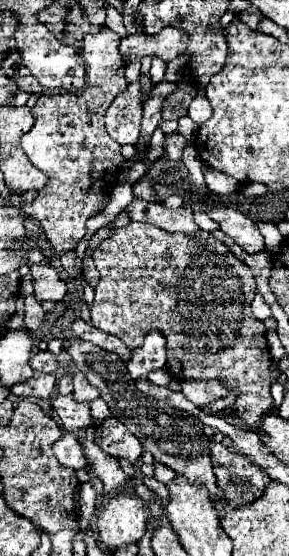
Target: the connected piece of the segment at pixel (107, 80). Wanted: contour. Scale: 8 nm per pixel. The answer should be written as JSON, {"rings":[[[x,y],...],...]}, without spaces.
{"rings":[[[103,27],[95,35],[87,35],[83,39],[81,59],[87,67],[91,67],[89,77],[85,79],[85,87],[77,93],[53,93],[53,95],[45,93],[45,95],[41,95],[37,99],[35,107],[31,109],[33,117],[35,117],[35,125],[31,127],[29,133],[25,133],[25,137],[21,137],[21,147],[27,153],[29,161],[37,169],[47,173],[47,177],[49,177],[49,183],[39,191],[39,197],[33,203],[23,205],[23,211],[25,211],[25,215],[39,219],[47,239],[53,243],[53,249],[57,253],[73,251],[77,247],[79,239],[85,235],[85,221],[103,209],[105,199],[101,199],[101,197],[109,193],[109,187],[117,177],[115,173],[119,171],[121,161],[123,161],[121,147],[107,135],[105,123],[103,123],[107,107],[111,105],[115,95],[119,95],[127,87],[125,61],[119,55],[119,35],[107,27]]]}

